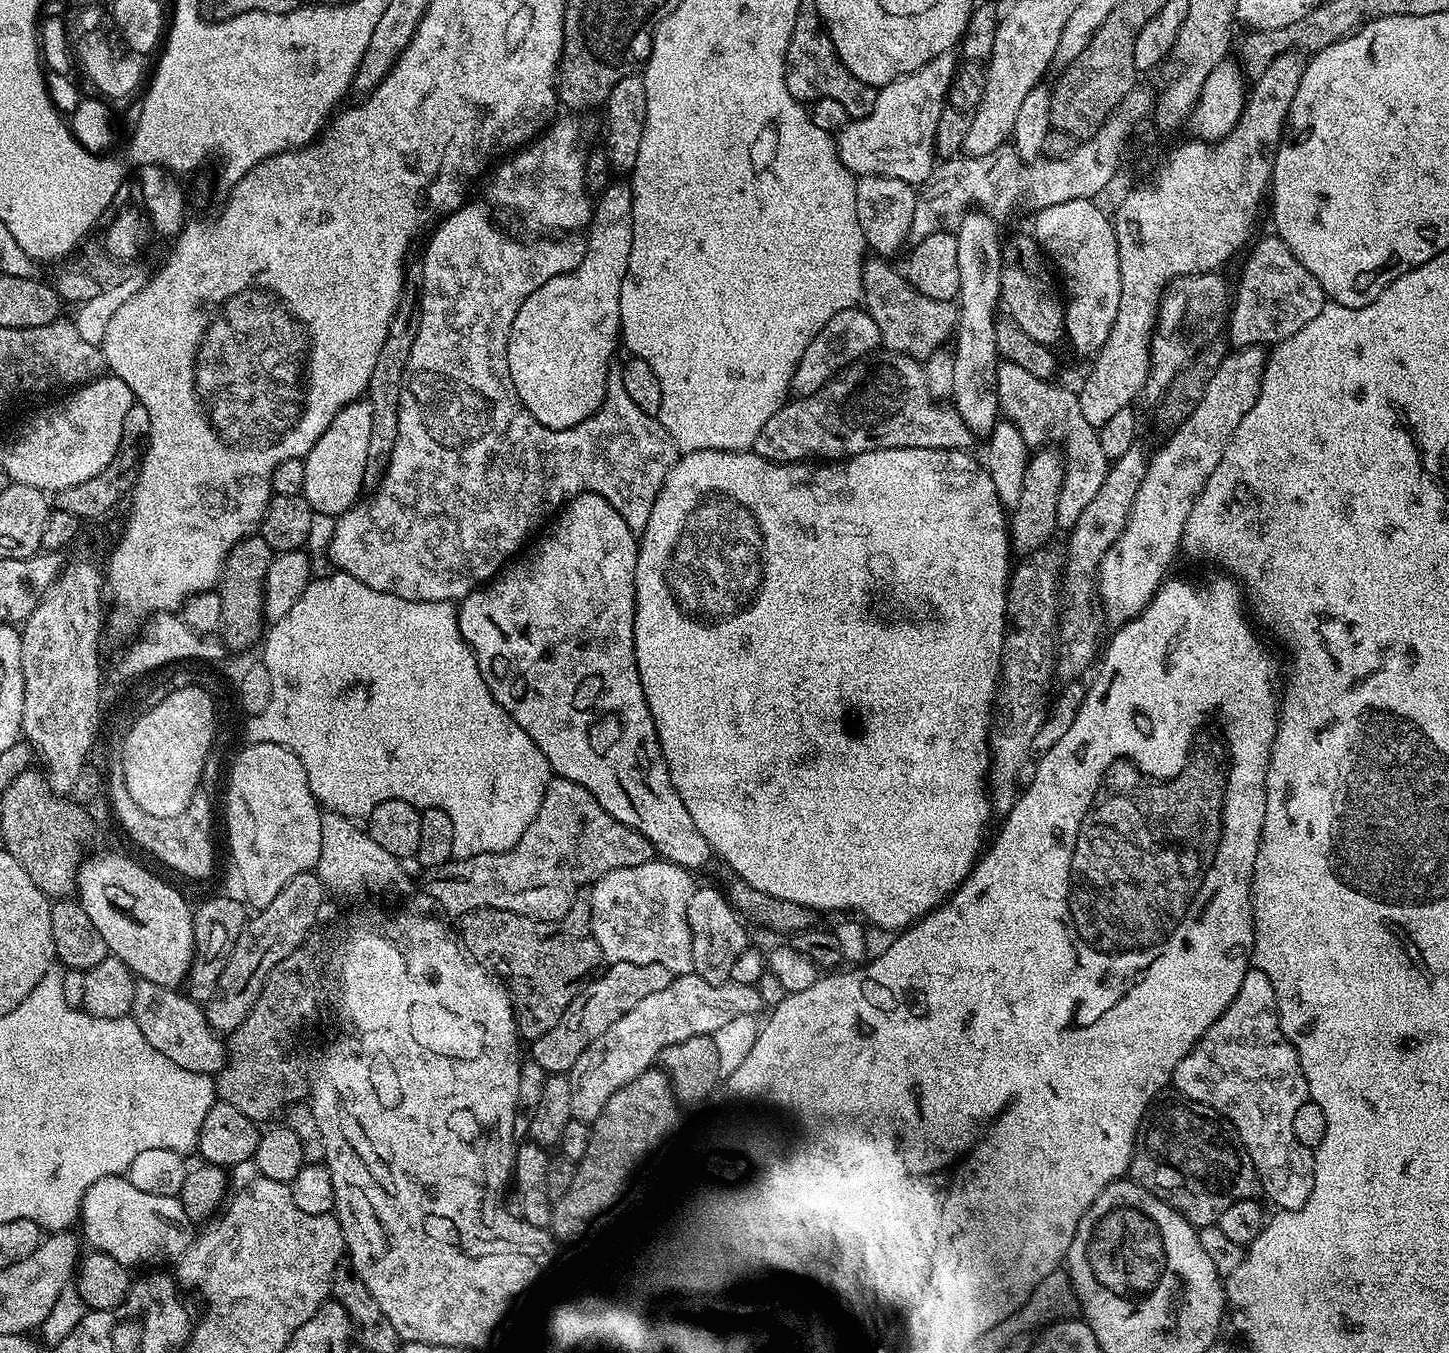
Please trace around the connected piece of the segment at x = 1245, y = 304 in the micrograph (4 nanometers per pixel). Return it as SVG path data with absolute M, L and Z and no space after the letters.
M1269 234L1265 240L1254 244L1251 245L1252 253L1240 272L1240 285L1237 288L1235 285L1234 303L1226 320L1226 340L1233 349L1279 345L1298 334L1298 330L1302 330L1310 322L1314 322L1314 318L1318 318L1326 303L1326 293L1322 290L1318 278L1314 278L1314 274L1310 274L1310 270L1306 270L1306 266L1302 266L1298 258L1294 258L1290 246L1282 242L1279 236Z

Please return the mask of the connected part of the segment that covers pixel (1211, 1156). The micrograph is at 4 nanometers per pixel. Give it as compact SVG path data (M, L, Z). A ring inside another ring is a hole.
M1179 1094L1168 1095L1161 1095L1149 1107L1140 1125L1130 1172L1137 1181L1153 1180L1148 1182L1157 1189L1177 1188L1180 1192L1188 1191L1192 1196L1182 1197L1178 1207L1190 1223L1202 1229L1207 1224L1220 1221L1222 1213L1229 1206L1234 1206L1234 1202L1259 1197L1262 1181L1240 1140L1238 1130L1228 1117L1208 1104Z

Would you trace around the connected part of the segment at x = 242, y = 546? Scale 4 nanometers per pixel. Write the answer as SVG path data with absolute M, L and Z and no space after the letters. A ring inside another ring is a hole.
M253 534L236 543L224 559L216 591L221 606L220 638L229 651L244 650L255 641L257 643L261 637L264 626L263 578L273 557L272 547L266 540L258 534Z

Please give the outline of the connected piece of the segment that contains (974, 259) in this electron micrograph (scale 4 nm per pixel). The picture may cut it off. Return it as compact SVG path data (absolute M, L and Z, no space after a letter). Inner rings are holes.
M969 210L960 218L954 235L958 242L958 276L960 278L960 295L958 297L958 317L954 329L954 382L950 395L951 403L958 410L962 422L977 437L984 438L991 433L1001 415L1000 399L996 393L996 365L998 353L996 351L996 322L998 313L996 306L1001 303L1000 283L1002 274L1006 270L1002 263L1002 252L1000 248L1001 225L992 217L987 210Z

